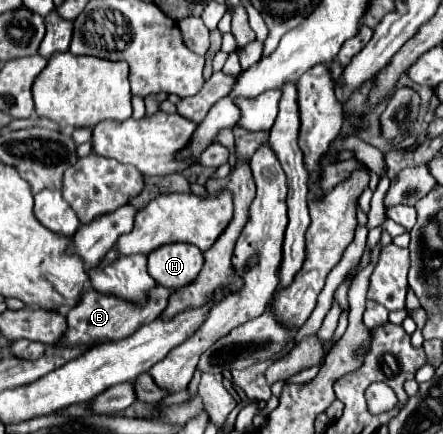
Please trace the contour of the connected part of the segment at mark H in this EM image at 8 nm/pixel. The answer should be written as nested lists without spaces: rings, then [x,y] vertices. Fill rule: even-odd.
[[[188,243],[164,245],[148,257],[148,273],[158,285],[178,291],[190,285],[204,265],[202,251]]]

